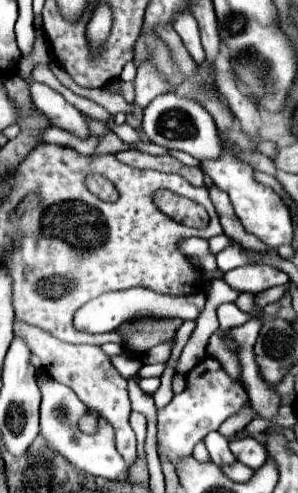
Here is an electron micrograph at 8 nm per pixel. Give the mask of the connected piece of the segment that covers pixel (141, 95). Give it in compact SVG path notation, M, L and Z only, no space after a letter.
M143 63L137 69L137 77L135 77L135 103L139 107L147 107L147 103L151 99L155 99L161 93L171 91L171 87L173 87L173 83L163 79L153 65Z

